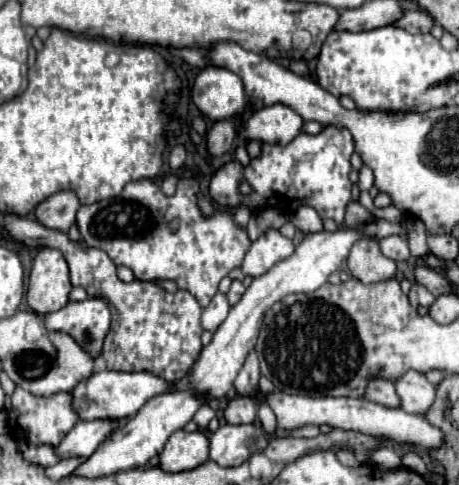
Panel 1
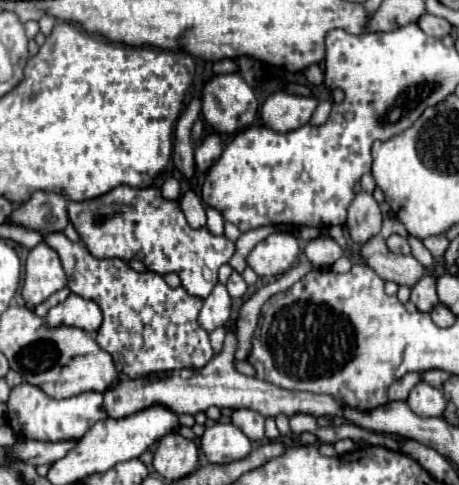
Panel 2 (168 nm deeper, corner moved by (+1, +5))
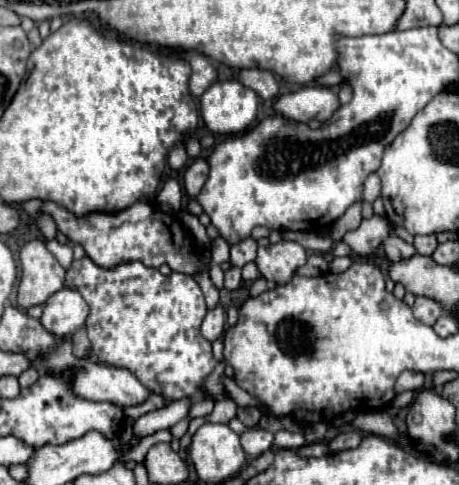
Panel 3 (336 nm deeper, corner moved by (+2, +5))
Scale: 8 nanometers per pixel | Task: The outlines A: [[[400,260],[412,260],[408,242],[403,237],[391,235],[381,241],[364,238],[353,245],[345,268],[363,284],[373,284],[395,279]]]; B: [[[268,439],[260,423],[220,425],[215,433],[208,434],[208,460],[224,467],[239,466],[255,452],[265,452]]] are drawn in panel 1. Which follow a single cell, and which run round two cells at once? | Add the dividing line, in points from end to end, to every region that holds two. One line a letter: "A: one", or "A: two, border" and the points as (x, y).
A: two, border (378, 241), (379, 249), (398, 264)
B: one

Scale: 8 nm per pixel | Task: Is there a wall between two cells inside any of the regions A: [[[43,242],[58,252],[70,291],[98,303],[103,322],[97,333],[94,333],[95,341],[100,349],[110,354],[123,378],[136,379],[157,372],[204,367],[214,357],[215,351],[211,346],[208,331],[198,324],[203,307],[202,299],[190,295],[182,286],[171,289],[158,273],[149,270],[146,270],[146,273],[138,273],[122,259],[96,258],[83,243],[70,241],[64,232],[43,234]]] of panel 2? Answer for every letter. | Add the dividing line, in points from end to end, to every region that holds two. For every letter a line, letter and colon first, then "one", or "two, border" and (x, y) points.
A: one

